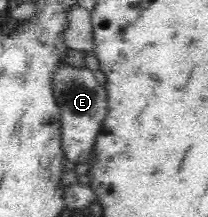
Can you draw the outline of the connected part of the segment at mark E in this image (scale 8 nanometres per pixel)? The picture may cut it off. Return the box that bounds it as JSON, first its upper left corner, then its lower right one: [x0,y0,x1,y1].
[54,66,108,164]

